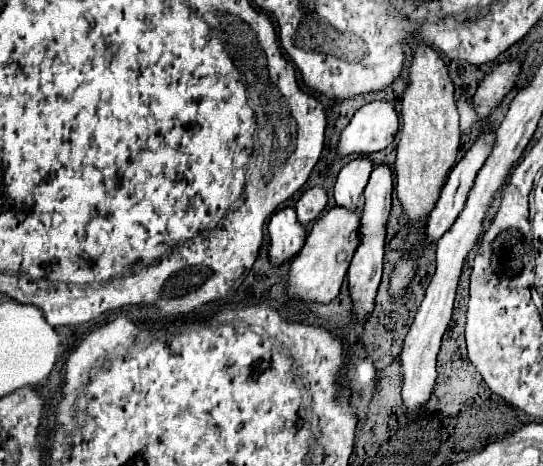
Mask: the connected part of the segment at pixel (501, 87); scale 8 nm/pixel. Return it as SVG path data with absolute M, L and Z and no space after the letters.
M508 60L492 68L480 80L478 90L472 98L478 120L486 120L502 104L504 96L514 88L520 70L522 70L522 60Z

